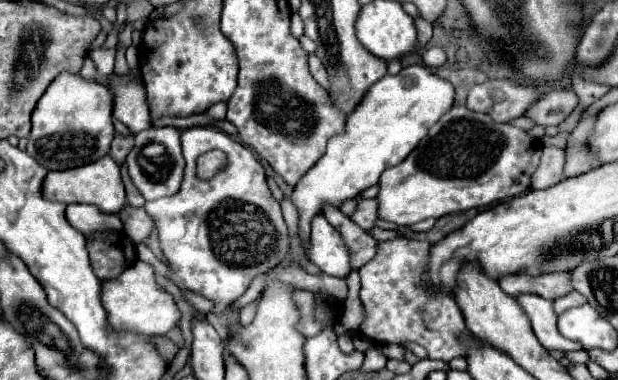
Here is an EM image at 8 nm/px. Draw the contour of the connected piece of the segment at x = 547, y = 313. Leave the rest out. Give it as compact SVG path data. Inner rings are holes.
M518 296L516 298L518 304L524 308L526 316L530 318L532 330L538 338L538 342L546 348L546 350L558 350L558 352L570 352L570 350L580 350L582 346L578 342L572 342L568 338L564 338L558 328L556 328L556 312L552 308L550 300L538 298L538 296Z

